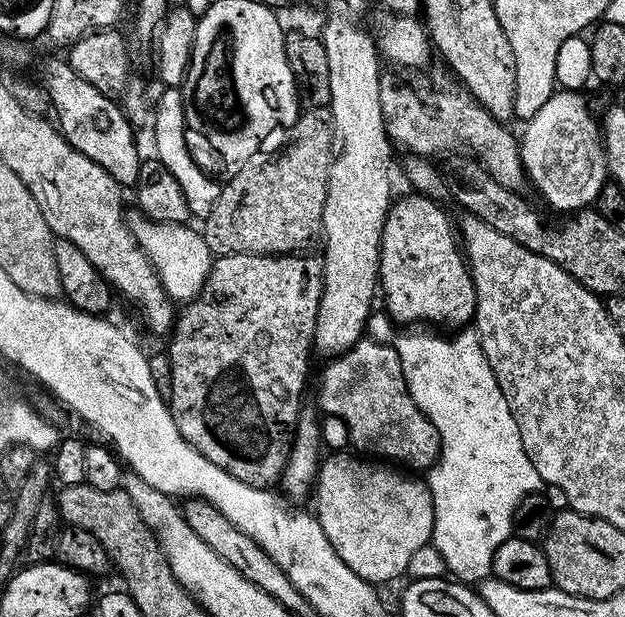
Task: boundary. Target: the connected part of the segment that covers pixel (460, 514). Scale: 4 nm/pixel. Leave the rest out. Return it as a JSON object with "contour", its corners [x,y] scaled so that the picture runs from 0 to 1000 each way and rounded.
{"contour":[[[618,506],[595,507],[587,519],[586,540],[592,546],[622,551],[624,559],[632,562],[648,622],[667,661],[680,668],[702,702],[702,744],[680,768],[693,810],[690,878],[706,901],[712,901],[717,925],[733,942],[765,947],[786,930],[789,895],[795,895],[810,872],[819,870],[827,817],[842,801],[864,799],[872,784],[859,759],[853,759],[853,746],[846,746],[840,720],[834,720],[827,681],[821,681],[821,668],[814,668],[814,655],[808,655],[795,609],[789,609],[789,596],[782,596],[782,583],[776,583],[776,571],[766,562],[766,543],[758,533],[736,533],[730,548],[701,548],[696,541],[682,541],[677,532],[645,532],[640,541],[632,541],[632,533],[634,524]]]}

